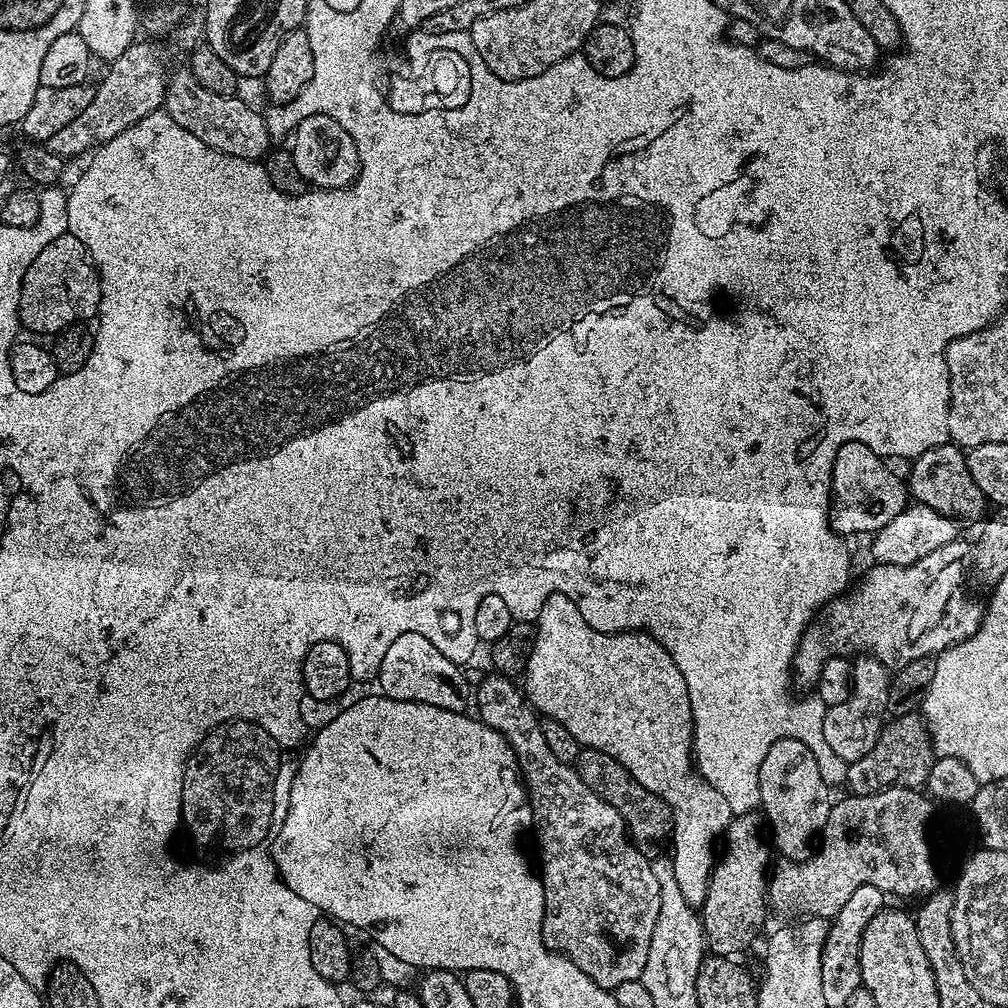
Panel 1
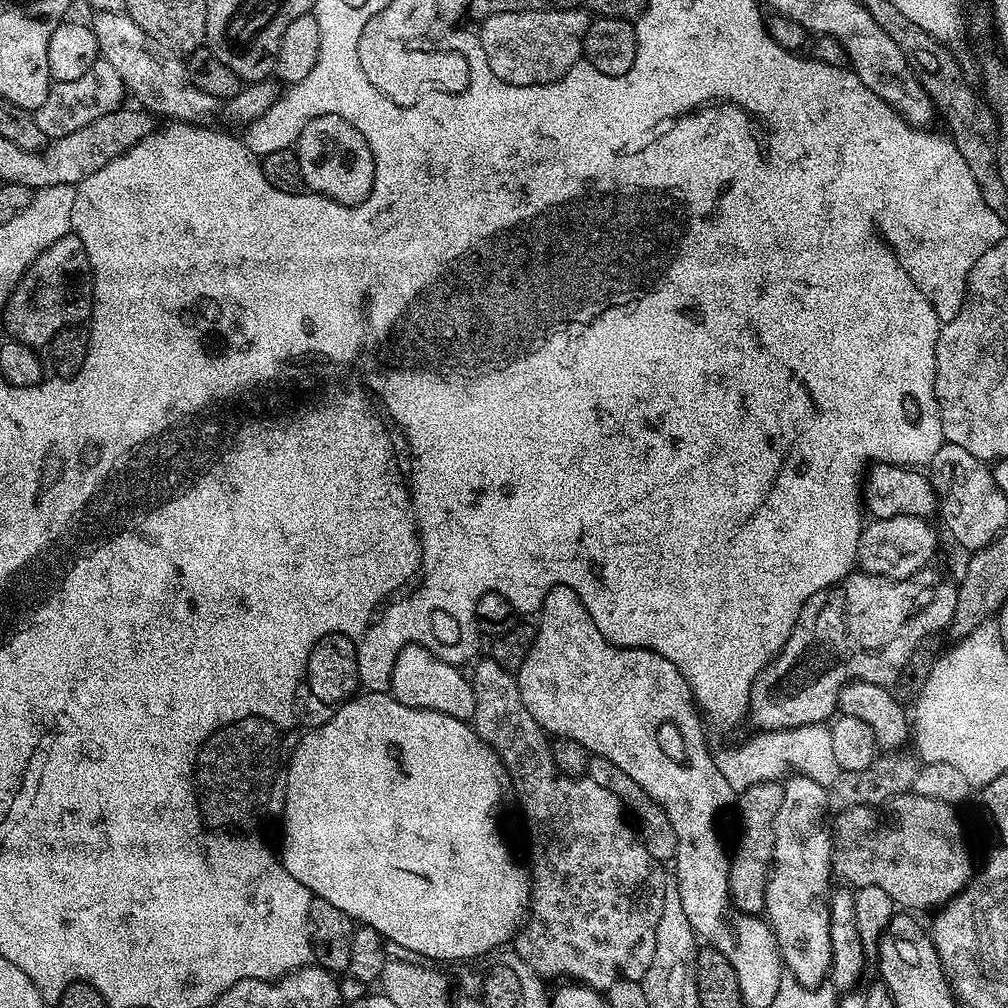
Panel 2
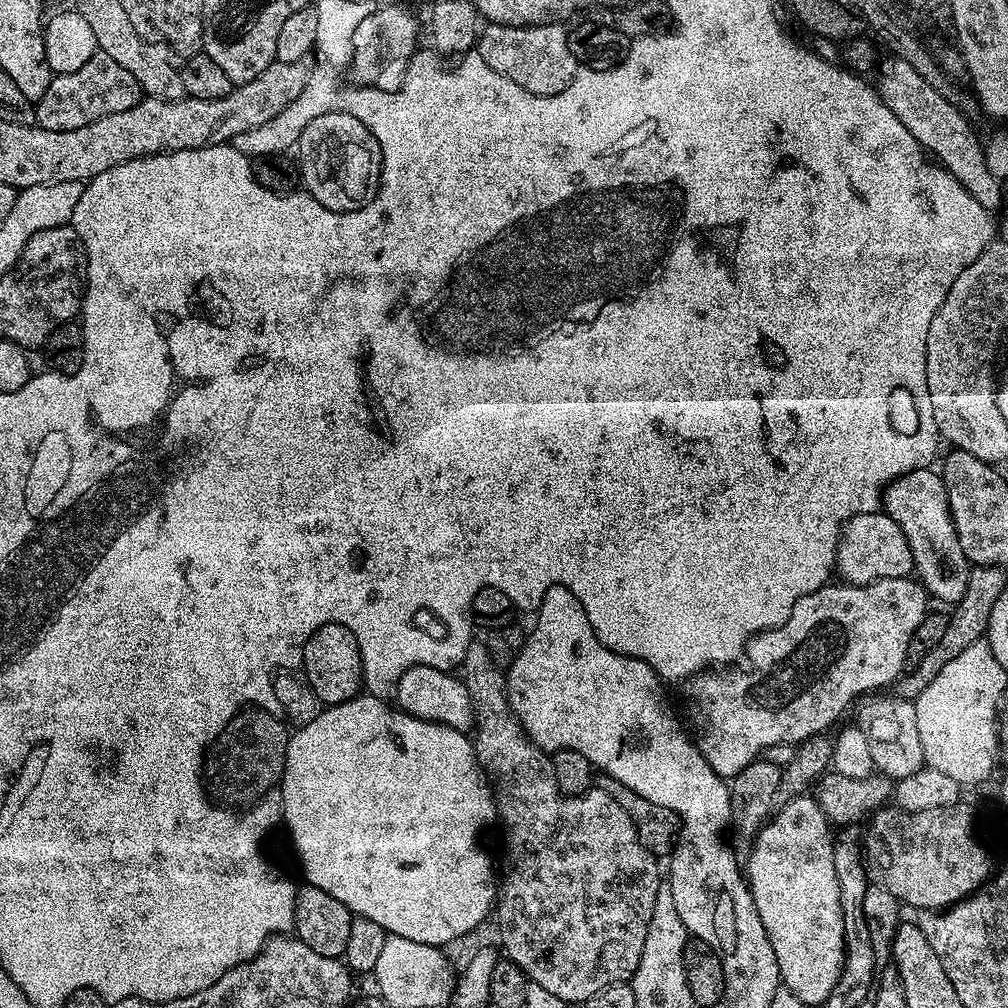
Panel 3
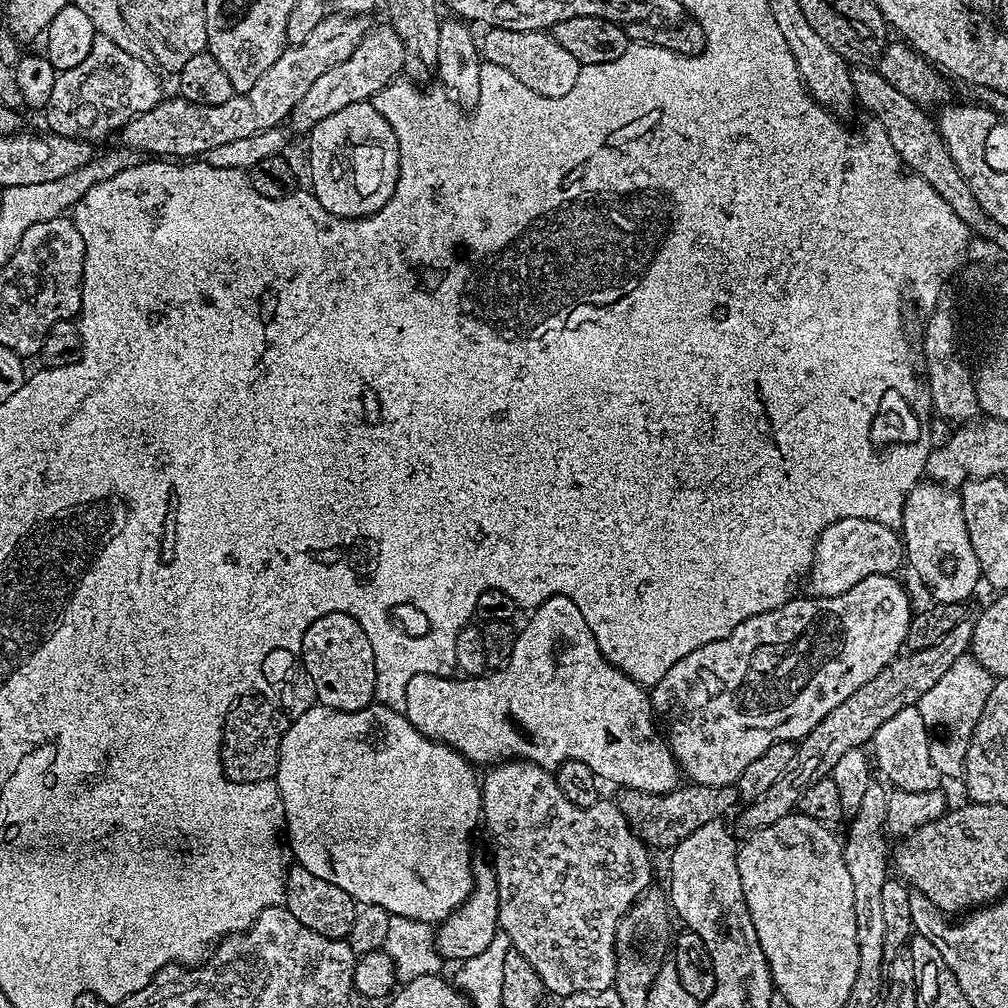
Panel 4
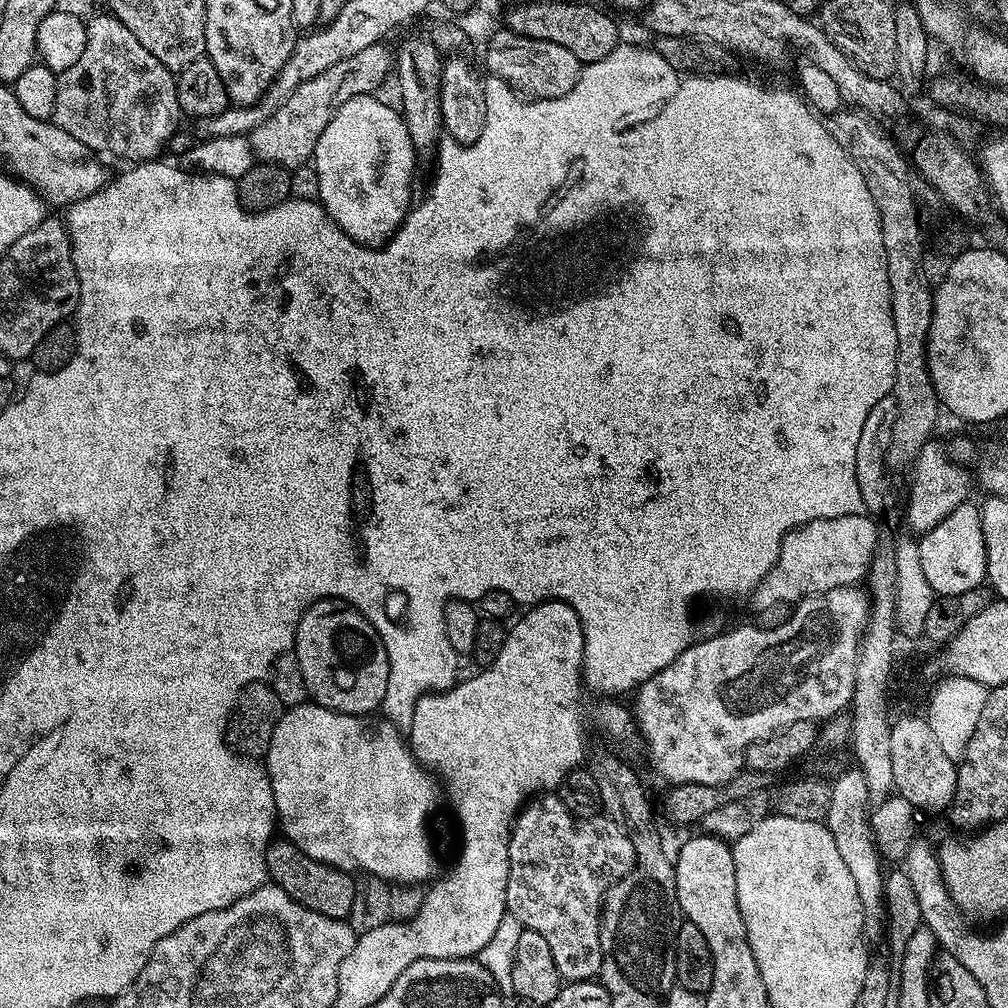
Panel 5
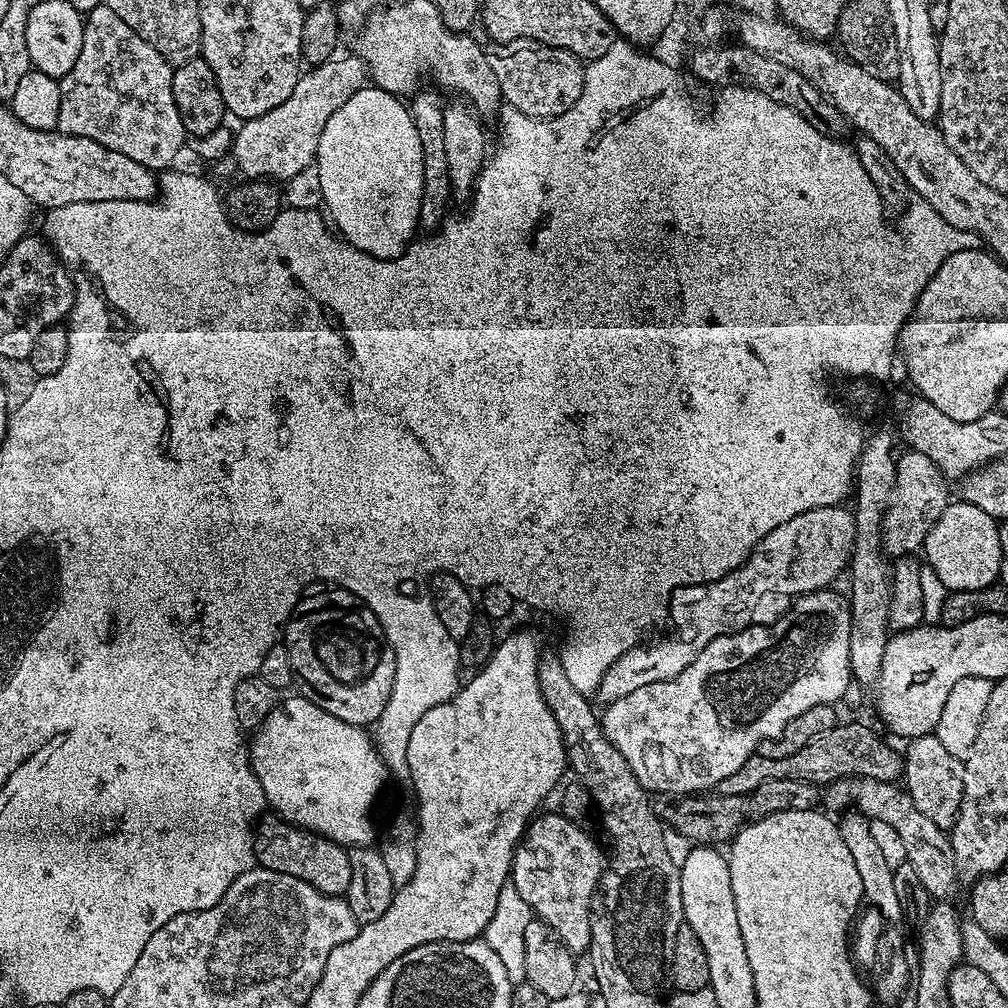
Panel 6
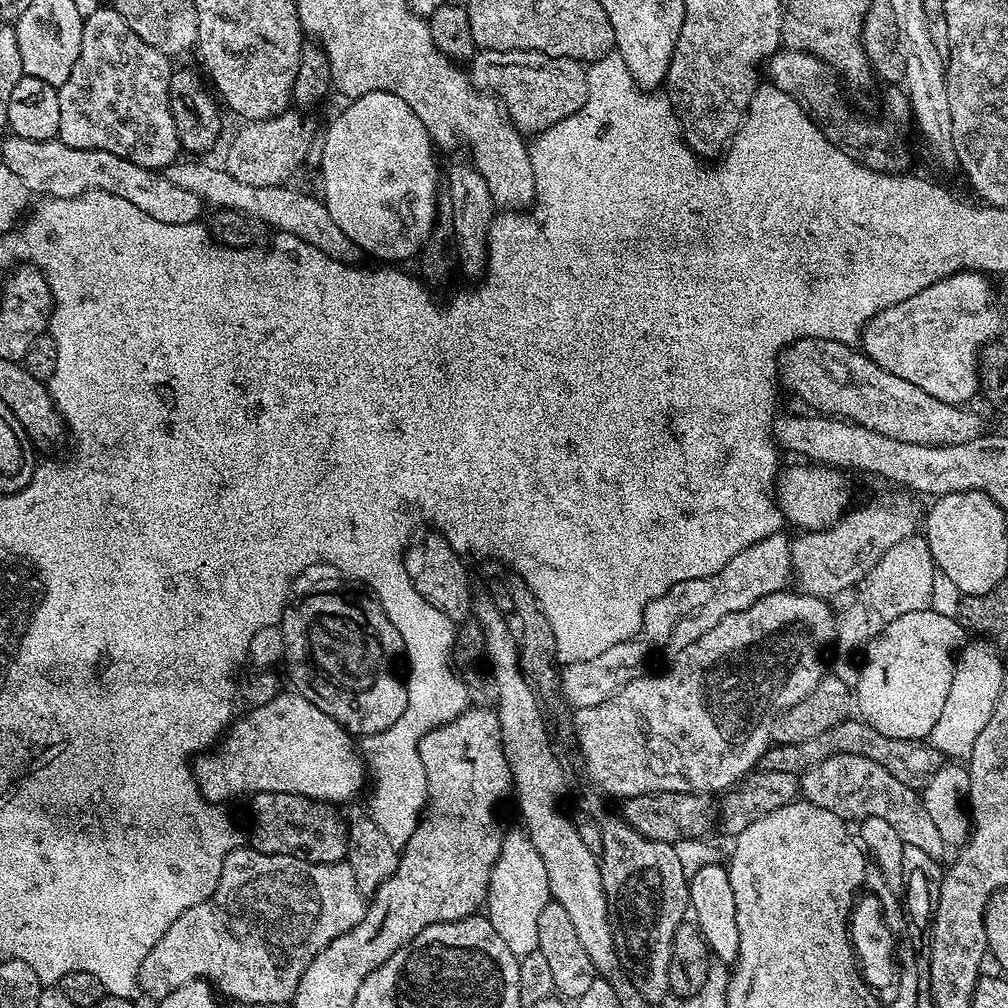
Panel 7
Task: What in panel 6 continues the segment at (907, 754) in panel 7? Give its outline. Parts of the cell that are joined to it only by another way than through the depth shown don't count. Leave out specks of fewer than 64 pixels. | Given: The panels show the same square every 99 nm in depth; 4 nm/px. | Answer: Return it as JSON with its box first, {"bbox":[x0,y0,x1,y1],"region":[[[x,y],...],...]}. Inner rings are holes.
{"bbox":[715,722,903,797],"region":[[[860,722],[837,723],[823,734],[803,741],[794,754],[769,756],[755,752],[728,778],[716,784],[715,793],[720,796],[747,797],[767,780],[790,778],[792,781],[806,781],[817,786],[826,786],[845,776],[862,775],[888,783],[897,781],[903,775],[903,757],[892,747],[882,742],[877,734]]]}

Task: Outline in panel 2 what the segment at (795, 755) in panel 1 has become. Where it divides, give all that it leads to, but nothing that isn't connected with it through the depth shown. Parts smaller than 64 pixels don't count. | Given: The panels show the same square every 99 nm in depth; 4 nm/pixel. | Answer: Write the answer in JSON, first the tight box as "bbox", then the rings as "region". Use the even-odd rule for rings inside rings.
{"bbox":[763,774,834,989],"region":[[[792,774],[787,777],[783,781],[783,788],[784,788],[784,797],[782,798],[782,806],[781,810],[779,810],[777,814],[777,820],[773,824],[773,834],[774,834],[774,842],[773,842],[773,852],[772,852],[772,863],[770,867],[770,871],[768,873],[768,880],[765,886],[765,906],[763,915],[766,917],[766,923],[769,928],[772,929],[773,936],[776,937],[776,948],[780,952],[780,959],[782,961],[783,967],[786,969],[787,975],[791,976],[793,979],[797,980],[802,986],[806,988],[813,988],[815,989],[817,985],[825,983],[826,977],[829,975],[830,967],[832,965],[832,951],[830,950],[830,887],[828,888],[828,879],[833,879],[834,873],[832,870],[832,837],[826,831],[826,824],[824,828],[823,820],[824,820],[824,811],[828,808],[828,795],[830,795],[829,789],[823,788],[822,786],[818,786],[818,782],[814,782],[810,778],[806,778],[805,776],[799,774]]]}

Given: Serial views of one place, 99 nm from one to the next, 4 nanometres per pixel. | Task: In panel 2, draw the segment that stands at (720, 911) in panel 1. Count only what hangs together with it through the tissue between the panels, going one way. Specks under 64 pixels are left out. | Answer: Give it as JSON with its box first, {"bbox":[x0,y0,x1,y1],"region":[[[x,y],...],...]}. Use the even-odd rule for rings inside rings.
{"bbox":[728,781,784,915],"region":[[[779,781],[756,783],[737,795],[734,832],[730,840],[728,893],[731,905],[743,915],[759,915],[765,906],[765,886],[772,863],[773,824],[781,810],[784,788]]]}

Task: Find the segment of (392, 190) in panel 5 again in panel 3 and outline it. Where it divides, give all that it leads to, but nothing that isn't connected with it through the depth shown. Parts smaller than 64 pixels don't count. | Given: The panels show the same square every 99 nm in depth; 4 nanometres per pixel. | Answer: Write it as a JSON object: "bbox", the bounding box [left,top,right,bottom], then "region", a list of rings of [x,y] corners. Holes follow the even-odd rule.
{"bbox":[299,112,378,212],"region":[[[345,112],[322,114],[302,131],[299,150],[299,179],[308,195],[319,204],[335,212],[353,212],[369,199],[374,188],[378,156],[371,134],[358,118]]]}

